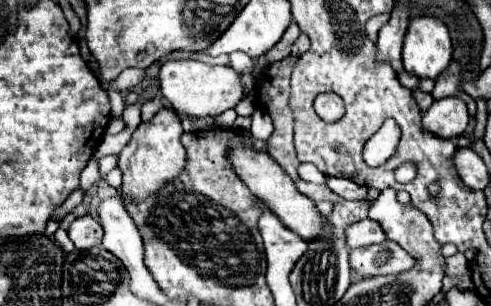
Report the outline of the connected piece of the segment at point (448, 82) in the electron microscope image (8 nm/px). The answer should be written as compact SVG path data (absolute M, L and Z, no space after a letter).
M453 62L453 68L443 72L441 78L435 80L435 90L431 92L431 96L433 96L433 100L457 96L467 104L469 112L475 114L475 100L467 92L461 90L461 66L459 66L459 62Z

